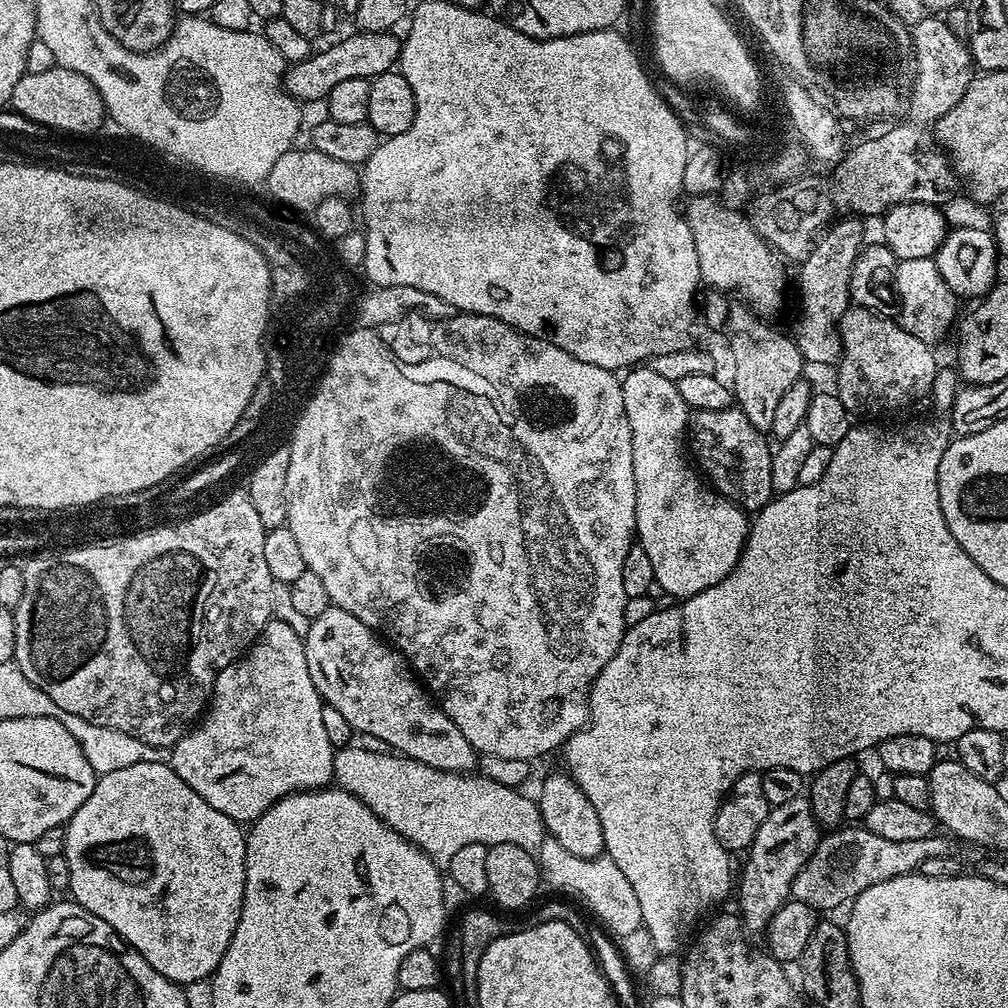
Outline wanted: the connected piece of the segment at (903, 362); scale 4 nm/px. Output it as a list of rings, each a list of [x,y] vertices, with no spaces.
[[[859,306],[849,307],[840,319],[841,355],[837,363],[838,378],[835,391],[848,412],[854,416],[870,412],[884,412],[904,408],[931,393],[938,363],[931,345],[922,342],[893,319],[873,313]]]

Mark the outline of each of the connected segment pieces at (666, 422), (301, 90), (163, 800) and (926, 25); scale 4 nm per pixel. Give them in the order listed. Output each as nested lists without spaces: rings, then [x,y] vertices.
[[[637,366],[623,377],[622,402],[626,406],[626,418],[630,422],[630,438],[634,454],[635,539],[642,546],[642,550],[646,550],[646,555],[650,557],[650,563],[654,566],[657,589],[661,588],[666,595],[672,596],[668,598],[693,596],[722,582],[722,578],[726,578],[726,574],[734,570],[748,537],[749,513],[709,487],[690,463],[686,455],[686,433],[690,410],[686,402],[682,402],[682,394],[678,394],[676,381],[662,378],[662,374],[655,372],[651,366]]]
[[[353,31],[353,36],[332,44],[329,48],[313,51],[302,62],[288,64],[284,73],[284,90],[297,102],[317,101],[327,98],[330,90],[338,86],[338,82],[346,82],[346,78],[362,78],[368,80],[381,76],[383,72],[391,72],[397,67],[400,58],[401,37],[391,32]]]
[[[138,762],[138,766],[126,766],[126,770],[114,770],[114,774],[106,774],[97,779],[94,790],[86,802],[74,813],[66,825],[64,833],[64,857],[70,862],[70,896],[81,904],[90,914],[98,914],[102,922],[106,922],[133,948],[158,974],[181,986],[195,980],[207,980],[216,971],[218,962],[226,954],[226,946],[230,946],[230,938],[234,938],[234,930],[238,926],[238,918],[242,914],[244,901],[244,842],[246,832],[237,821],[231,820],[222,810],[214,810],[202,794],[190,790],[182,778],[167,763]]]
[[[936,14],[925,15],[922,22],[911,25],[912,49],[916,54],[916,108],[921,121],[935,122],[946,110],[958,104],[974,79],[972,56],[968,45],[954,30],[947,19]]]

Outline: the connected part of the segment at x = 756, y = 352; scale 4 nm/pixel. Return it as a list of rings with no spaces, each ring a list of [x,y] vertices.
[[[743,302],[733,303],[728,309],[727,331],[736,332],[732,336],[732,364],[736,369],[732,372],[730,387],[742,414],[750,418],[750,426],[765,434],[771,433],[774,426],[778,398],[782,398],[782,393],[801,379],[803,372],[800,371],[806,368],[806,361],[795,339],[768,324],[771,323],[757,316]]]

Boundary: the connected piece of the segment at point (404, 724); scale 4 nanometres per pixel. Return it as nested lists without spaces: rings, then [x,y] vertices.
[[[330,606],[311,620],[309,633],[302,637],[306,650],[306,666],[310,670],[310,682],[318,690],[325,704],[334,706],[346,722],[350,722],[353,733],[374,734],[382,738],[393,753],[420,760],[438,770],[468,774],[476,764],[478,753],[466,742],[466,737],[447,714],[441,710],[439,703],[422,687],[421,681],[414,675],[403,656],[385,642],[377,633],[368,628],[361,620],[354,618],[341,608]]]

